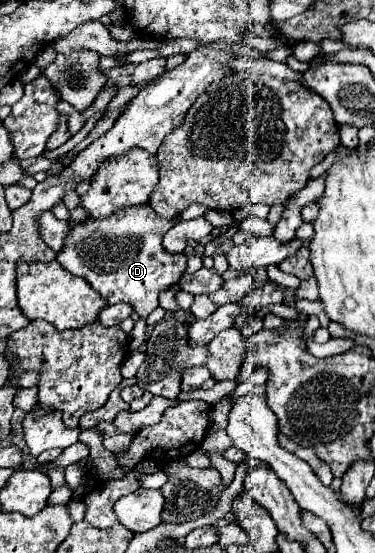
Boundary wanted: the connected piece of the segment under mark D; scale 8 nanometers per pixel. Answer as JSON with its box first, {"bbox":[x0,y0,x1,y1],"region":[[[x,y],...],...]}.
{"bbox":[56,204,188,318],"region":[[[150,204],[138,206],[138,208],[124,208],[114,218],[106,218],[106,220],[88,218],[82,224],[72,224],[70,226],[70,240],[66,240],[66,248],[62,252],[58,252],[56,260],[70,274],[86,278],[90,282],[90,286],[108,304],[126,302],[134,308],[134,312],[140,314],[140,318],[146,318],[158,306],[158,294],[162,290],[168,290],[170,286],[174,286],[186,270],[186,260],[188,258],[184,254],[168,254],[162,248],[164,232],[170,230],[170,226],[174,226],[174,222],[178,222],[178,220],[180,218],[168,222],[168,220],[162,220],[162,218],[154,216],[154,210],[150,208]]]}

